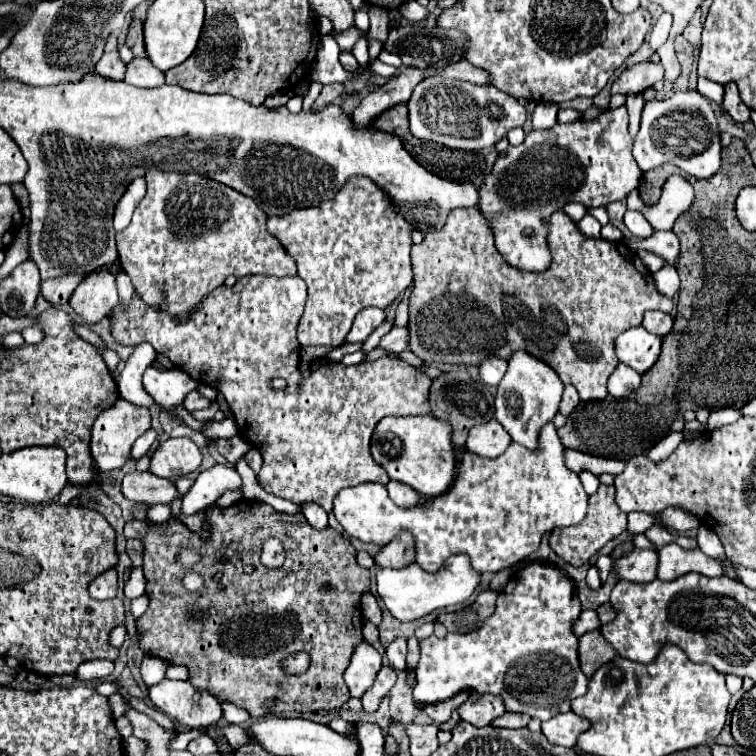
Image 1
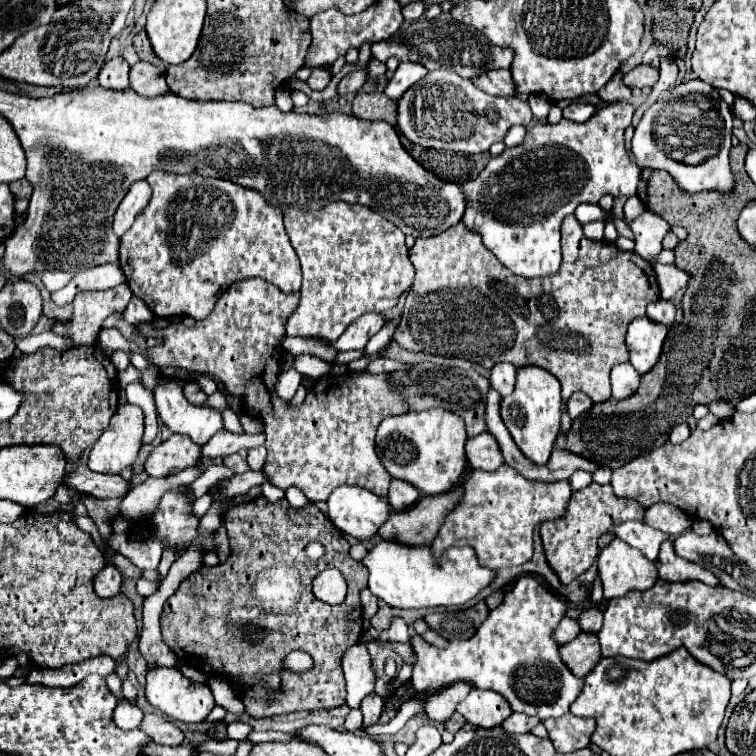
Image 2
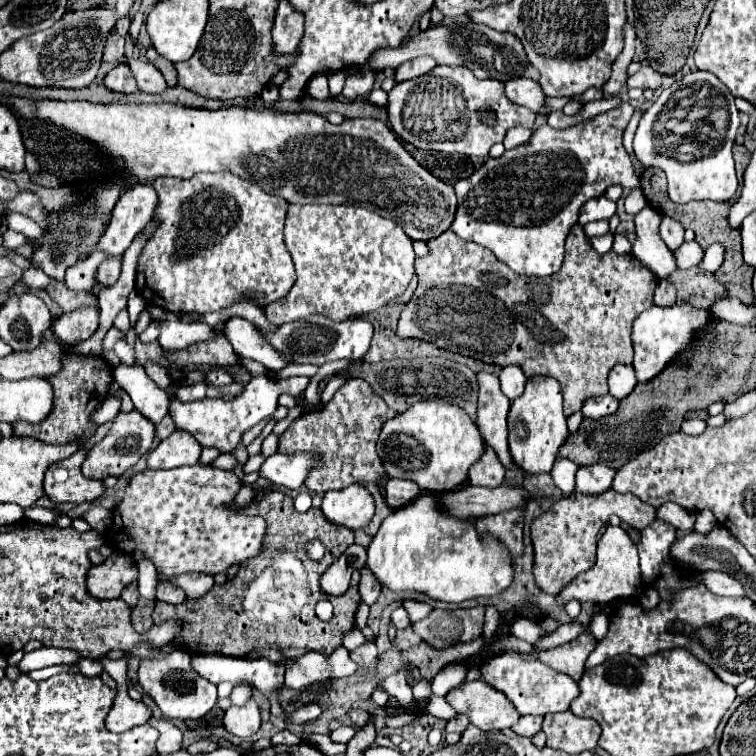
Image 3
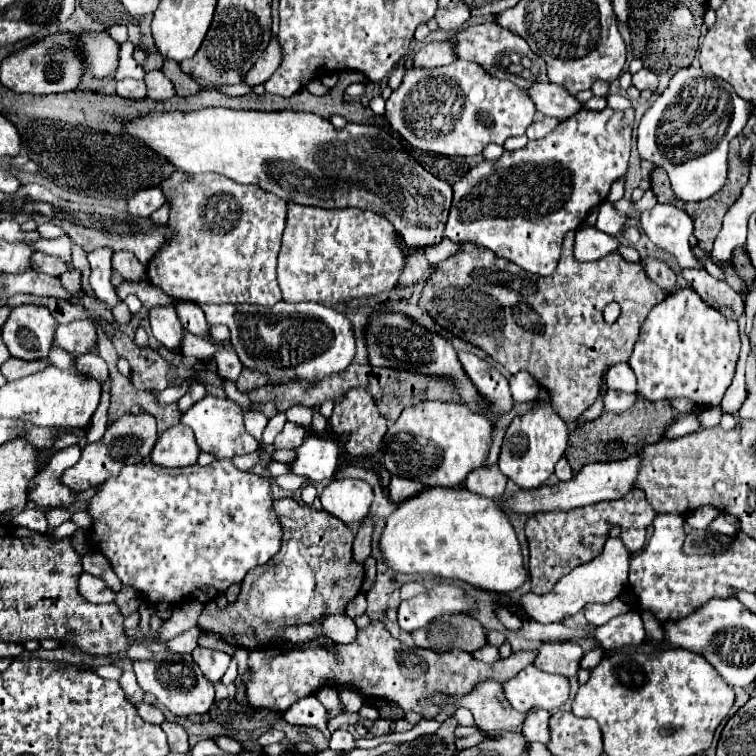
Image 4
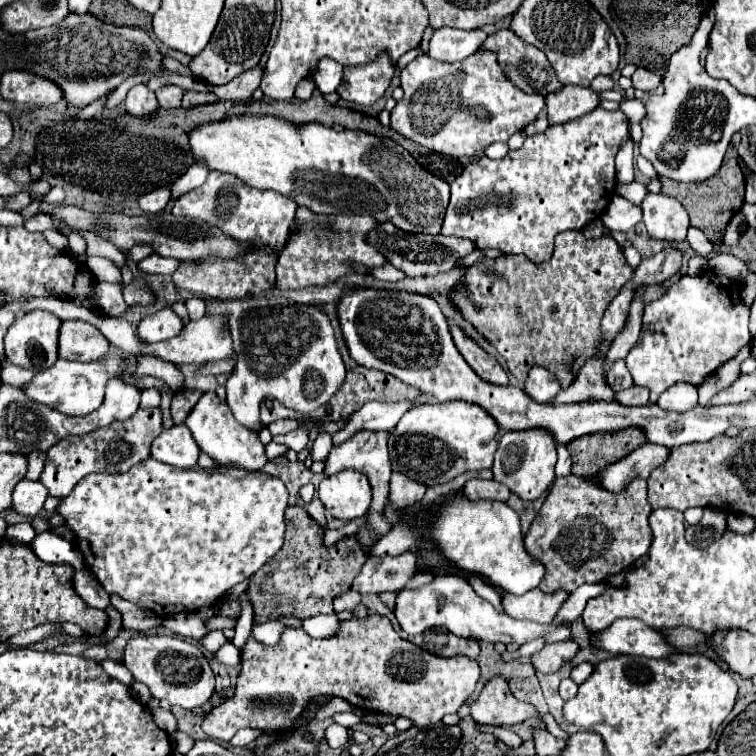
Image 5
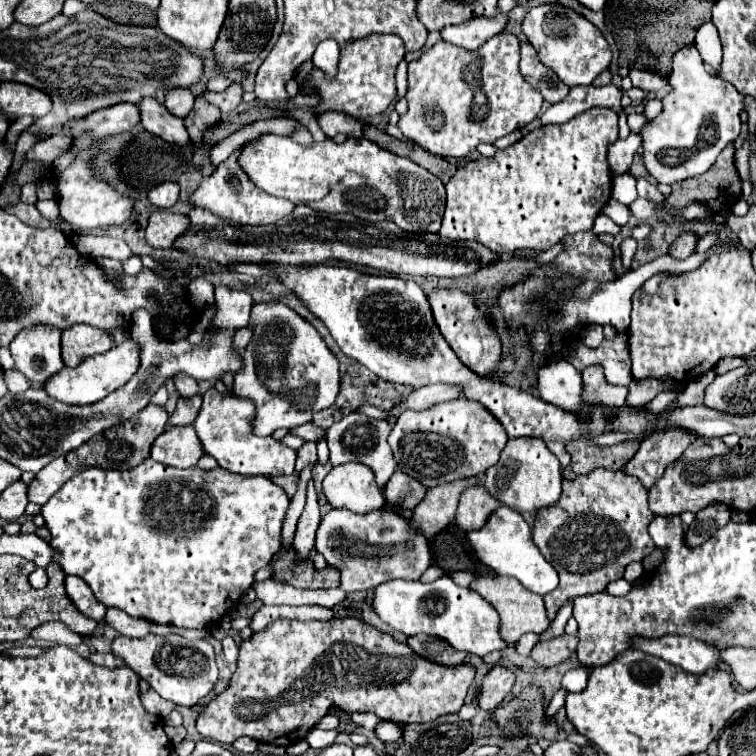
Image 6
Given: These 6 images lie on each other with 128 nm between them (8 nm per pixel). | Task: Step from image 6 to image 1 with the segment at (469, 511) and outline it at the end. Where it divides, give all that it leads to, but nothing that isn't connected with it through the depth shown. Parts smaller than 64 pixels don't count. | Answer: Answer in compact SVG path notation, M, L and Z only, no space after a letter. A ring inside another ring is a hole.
M492 418L488 424L478 424L470 430L466 448L478 456L496 458L500 456L508 446L512 444L512 438L508 432L504 432L504 426Z

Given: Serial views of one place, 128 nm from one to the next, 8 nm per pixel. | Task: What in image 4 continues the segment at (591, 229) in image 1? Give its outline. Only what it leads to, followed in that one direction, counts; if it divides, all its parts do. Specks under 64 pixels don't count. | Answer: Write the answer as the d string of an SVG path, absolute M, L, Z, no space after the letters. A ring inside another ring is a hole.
M604 202L600 208L600 214L598 214L598 220L596 220L596 228L610 236L616 236L622 230L624 220L626 220L626 214L616 212L610 202Z

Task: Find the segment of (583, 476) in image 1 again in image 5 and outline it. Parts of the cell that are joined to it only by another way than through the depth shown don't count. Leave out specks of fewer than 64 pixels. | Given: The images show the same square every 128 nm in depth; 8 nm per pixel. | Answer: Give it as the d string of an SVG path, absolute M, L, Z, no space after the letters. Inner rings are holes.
M558 444L558 462L556 462L556 476L568 476L570 474L570 456L564 444Z

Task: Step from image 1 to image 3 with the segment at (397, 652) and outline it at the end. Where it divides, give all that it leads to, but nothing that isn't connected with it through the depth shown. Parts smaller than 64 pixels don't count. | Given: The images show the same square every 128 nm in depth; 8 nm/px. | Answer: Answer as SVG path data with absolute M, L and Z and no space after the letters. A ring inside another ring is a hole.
M402 606L392 612L392 622L394 622L394 628L396 628L396 630L404 630L406 626L410 626L408 614L406 614L406 610L404 610Z

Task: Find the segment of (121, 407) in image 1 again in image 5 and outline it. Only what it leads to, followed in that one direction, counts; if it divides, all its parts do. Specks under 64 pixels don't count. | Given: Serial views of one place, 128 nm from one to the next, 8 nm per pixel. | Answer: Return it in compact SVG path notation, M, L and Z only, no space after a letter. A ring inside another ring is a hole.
M148 408L148 410L138 410L128 420L110 424L108 428L98 428L96 432L88 432L88 436L66 436L64 440L60 440L60 444L54 444L48 450L48 458L40 482L48 488L50 496L64 498L84 476L92 472L118 474L150 458L150 446L160 432L162 432L160 410Z

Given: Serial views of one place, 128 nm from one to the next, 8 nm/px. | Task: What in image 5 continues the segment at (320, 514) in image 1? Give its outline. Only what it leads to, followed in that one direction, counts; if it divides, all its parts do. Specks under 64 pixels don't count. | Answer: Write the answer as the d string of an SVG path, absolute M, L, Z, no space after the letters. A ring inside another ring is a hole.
M424 394L418 400L412 400L412 402L398 402L398 404L368 402L354 416L350 416L350 420L336 434L332 434L332 448L334 448L334 444L342 444L344 440L348 440L348 436L362 432L364 428L388 430L390 432L390 430L394 430L394 426L398 424L398 420L402 418L402 414L408 408L424 404L424 402L428 402L428 398Z

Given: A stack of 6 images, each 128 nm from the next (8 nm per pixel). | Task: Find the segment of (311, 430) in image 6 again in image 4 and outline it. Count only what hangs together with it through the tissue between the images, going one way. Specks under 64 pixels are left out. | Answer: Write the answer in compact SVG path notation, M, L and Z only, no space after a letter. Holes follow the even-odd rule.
M286 422L284 424L284 430L276 436L274 440L274 448L276 450L292 450L292 448L298 448L302 444L306 436L306 430L294 422Z

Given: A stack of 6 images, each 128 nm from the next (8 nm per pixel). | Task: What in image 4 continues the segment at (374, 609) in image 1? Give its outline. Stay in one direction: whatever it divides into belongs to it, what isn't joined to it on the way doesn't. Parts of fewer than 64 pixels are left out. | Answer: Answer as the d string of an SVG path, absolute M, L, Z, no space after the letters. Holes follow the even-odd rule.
M370 556L364 562L364 584L362 584L362 592L368 594L374 588L374 582L376 582L376 560Z

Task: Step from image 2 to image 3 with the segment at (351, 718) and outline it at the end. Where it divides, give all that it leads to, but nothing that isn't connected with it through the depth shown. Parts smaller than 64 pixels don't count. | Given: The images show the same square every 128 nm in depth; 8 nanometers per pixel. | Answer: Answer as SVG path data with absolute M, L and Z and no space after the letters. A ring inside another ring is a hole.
M342 724L340 728L336 728L336 730L330 734L330 738L332 738L334 742L348 742L348 740L354 736L354 732L356 732L354 726L350 726L350 724Z

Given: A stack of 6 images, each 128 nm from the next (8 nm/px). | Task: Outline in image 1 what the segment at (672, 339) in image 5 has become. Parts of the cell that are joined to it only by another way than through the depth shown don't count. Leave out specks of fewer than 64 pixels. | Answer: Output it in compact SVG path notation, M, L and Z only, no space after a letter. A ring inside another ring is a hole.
M636 326L616 338L616 356L622 364L634 368L638 374L644 374L658 360L660 344L662 340L658 336Z

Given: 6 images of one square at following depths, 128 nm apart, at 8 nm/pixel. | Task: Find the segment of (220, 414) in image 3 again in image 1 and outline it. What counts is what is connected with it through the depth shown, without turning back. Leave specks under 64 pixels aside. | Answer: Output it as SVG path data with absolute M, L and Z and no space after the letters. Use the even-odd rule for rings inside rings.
M150 366L144 372L144 390L154 398L156 404L164 408L172 408L176 404L182 404L186 394L198 386L196 380L192 380L186 372L180 368L172 370L158 370ZM226 418L222 422L208 422L204 428L204 436L208 438L232 438L236 436L236 422L234 418Z

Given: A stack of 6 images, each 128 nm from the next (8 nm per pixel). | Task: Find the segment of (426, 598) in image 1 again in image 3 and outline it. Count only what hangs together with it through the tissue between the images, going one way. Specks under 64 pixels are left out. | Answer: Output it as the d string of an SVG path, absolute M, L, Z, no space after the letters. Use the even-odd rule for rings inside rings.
M422 494L412 504L392 512L368 546L366 568L380 586L392 592L420 592L432 600L464 602L494 596L512 582L512 558L508 550L486 538L480 542L468 520L440 516L438 496Z

